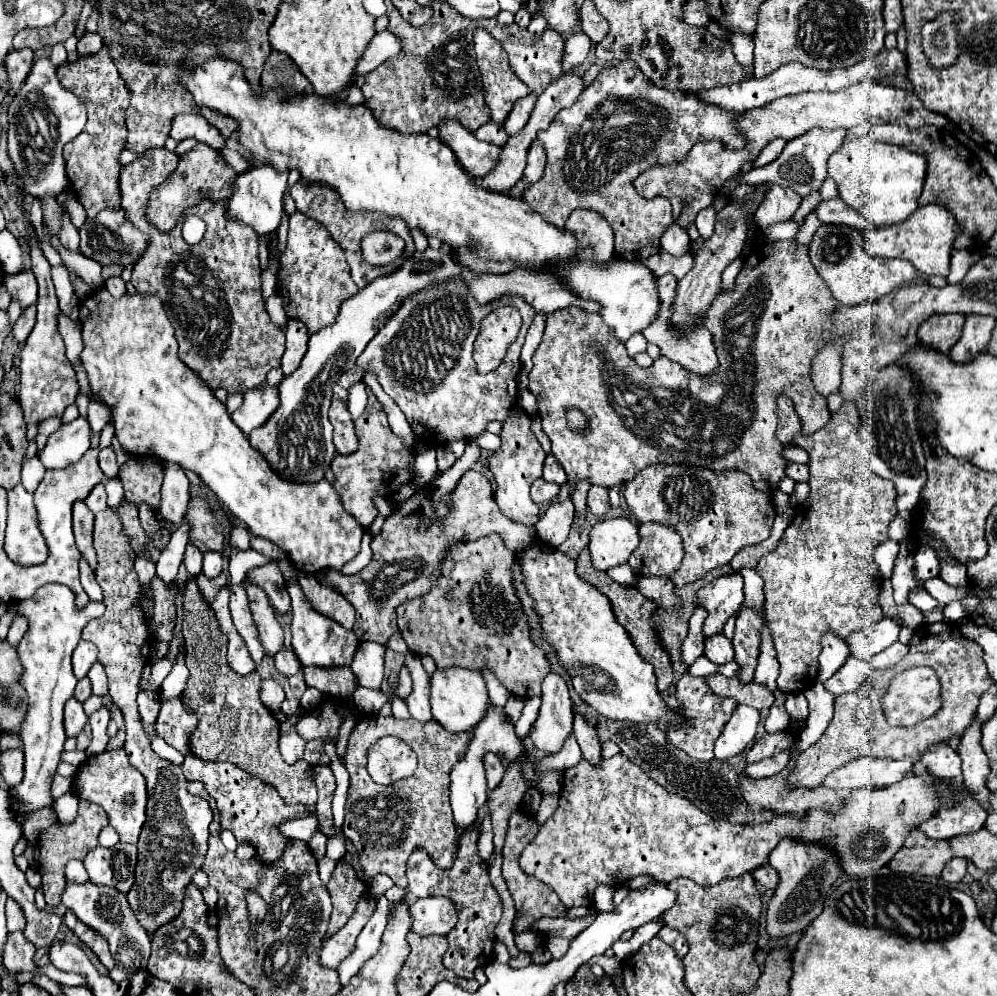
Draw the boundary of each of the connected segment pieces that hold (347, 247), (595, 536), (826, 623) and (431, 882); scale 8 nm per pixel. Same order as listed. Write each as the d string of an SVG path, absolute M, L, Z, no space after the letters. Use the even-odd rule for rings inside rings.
M300 178L294 186L290 186L290 196L294 198L298 212L302 212L302 214L306 214L308 218L314 218L316 222L324 224L324 226L326 226L326 230L332 234L332 238L340 244L340 248L342 248L342 250L344 250L344 254L346 254L346 262L350 264L352 278L354 278L354 282L356 282L356 286L358 286L358 288L364 288L366 284L370 284L370 282L372 282L374 278L378 278L378 276L386 276L386 274L394 272L394 270L402 264L402 258L408 258L408 254L410 254L410 252L414 252L414 242L412 242L412 236L410 236L410 230L408 230L406 222L402 222L402 218L386 218L386 216L380 216L380 214L350 214L350 210L344 210L344 206L342 206L342 198L338 198L338 194L334 194L334 190L330 190L330 186L318 186L318 184L314 184L314 182L306 182L304 178ZM380 228L386 228L386 230L394 232L396 236L400 236L400 238L406 242L404 256L402 256L402 258L398 258L396 262L390 262L390 264L386 264L386 266L376 268L376 272L364 272L364 268L362 268L362 266L364 266L364 260L362 260L362 254L360 254L360 240L362 240L362 236L366 236L366 234L370 234L370 232L374 232L374 230L380 230Z
M628 518L598 520L592 526L588 540L592 566L596 570L608 570L612 566L628 562L638 542L638 526Z
M776 396L776 416L778 440L786 446L798 446L810 456L810 494L802 504L794 508L794 520L788 524L776 550L760 558L756 572L764 580L764 610L774 636L776 658L780 662L778 688L784 692L804 692L814 686L818 676L820 634L832 630L840 638L846 638L852 630L870 626L882 618L882 608L878 606L882 580L872 554L878 544L888 540L888 524L898 514L898 510L894 506L894 484L878 478L870 470L870 458L860 438L860 416L854 402L844 402L840 410L830 416L830 422L810 436L804 436L800 432L800 418L792 408L790 398Z
M480 822L466 828L460 838L458 858L450 870L438 870L428 854L412 852L406 868L408 878L408 894L412 898L428 898L428 896L446 896L454 902L458 912L458 924L448 934L448 950L444 954L444 966L452 970L460 978L474 978L474 970L478 966L488 966L494 960L494 928L502 916L502 902L498 892L494 890L488 868L478 856L478 836L480 836Z

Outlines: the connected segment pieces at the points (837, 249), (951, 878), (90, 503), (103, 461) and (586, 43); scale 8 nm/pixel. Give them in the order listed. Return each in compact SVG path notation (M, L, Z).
M822 224L808 246L808 254L818 274L822 268L820 276L832 290L832 296L844 306L856 306L878 300L890 294L896 286L908 284L918 276L916 268L908 260L884 260L868 256L864 252L864 236L858 230L852 230L850 226Z
M952 858L946 864L946 868L942 872L942 878L946 882L960 882L964 878L964 874L966 874L966 866L968 866L968 860L966 858Z
M102 484L94 486L92 492L90 492L90 496L84 500L84 504L86 504L94 514L106 510L108 504L106 504L106 492L104 492L104 486L102 486Z
M102 448L100 450L100 468L108 478L118 476L118 464L116 464L116 454L112 448Z
M574 32L566 42L564 42L564 56L562 56L562 72L570 72L576 66L584 62L592 48L590 38L584 32Z

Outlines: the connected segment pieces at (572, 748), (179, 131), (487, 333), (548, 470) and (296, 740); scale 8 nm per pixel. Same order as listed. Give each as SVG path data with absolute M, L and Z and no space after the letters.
M570 736L564 744L564 748L556 754L556 756L548 756L548 758L543 758L542 762L539 762L538 769L540 772L546 770L566 770L570 766L574 766L578 760L582 760L582 754L580 754L580 746L576 742L574 736Z
M181 114L172 120L170 138L176 142L186 138L196 138L202 144L208 144L214 150L222 150L226 146L224 138L218 134L214 126L210 126L200 114Z
M510 306L494 308L482 318L480 334L474 342L474 362L478 372L490 372L502 362L508 346L518 336L520 324L522 318L518 310Z
M552 454L546 458L546 464L544 464L544 476L542 476L546 482L556 482L556 484L564 484L566 482L566 474L562 470L562 466L558 466L556 458L552 458Z
M296 712L296 714L288 716L286 722L280 724L280 754L288 764L294 764L304 754L306 740L300 738L298 732L294 730L294 722L298 722L300 716L302 716L302 712Z

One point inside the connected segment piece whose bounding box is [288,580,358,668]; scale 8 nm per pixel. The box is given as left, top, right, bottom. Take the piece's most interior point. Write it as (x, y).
(316, 640)

